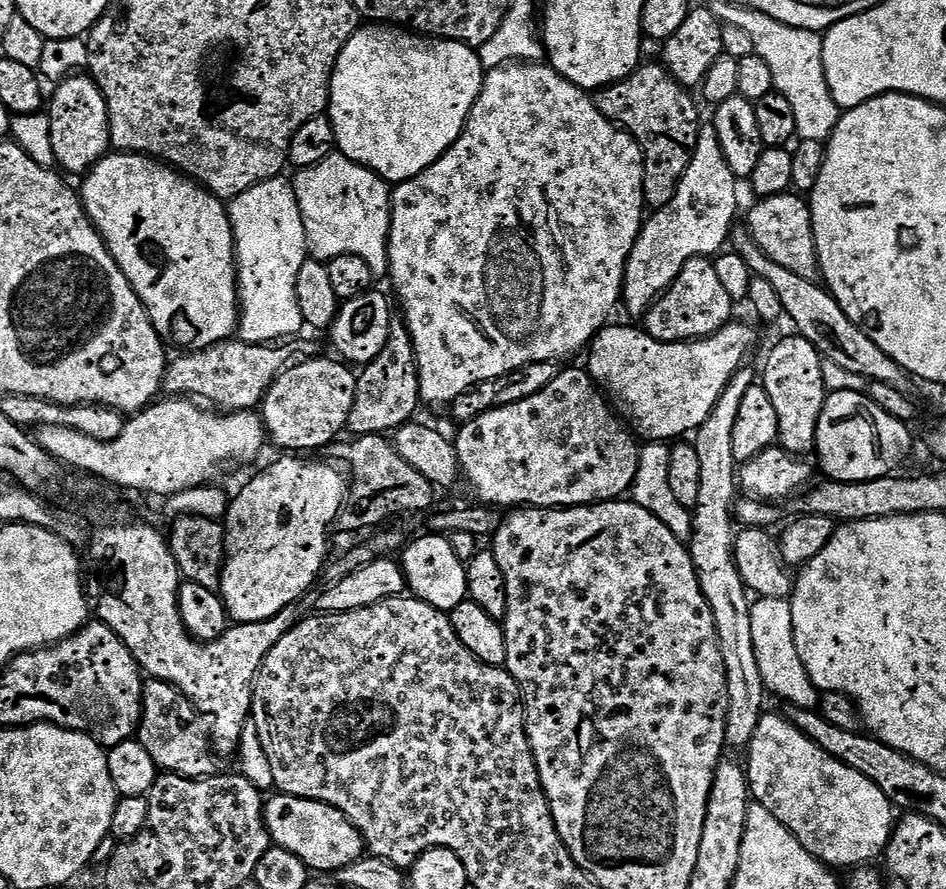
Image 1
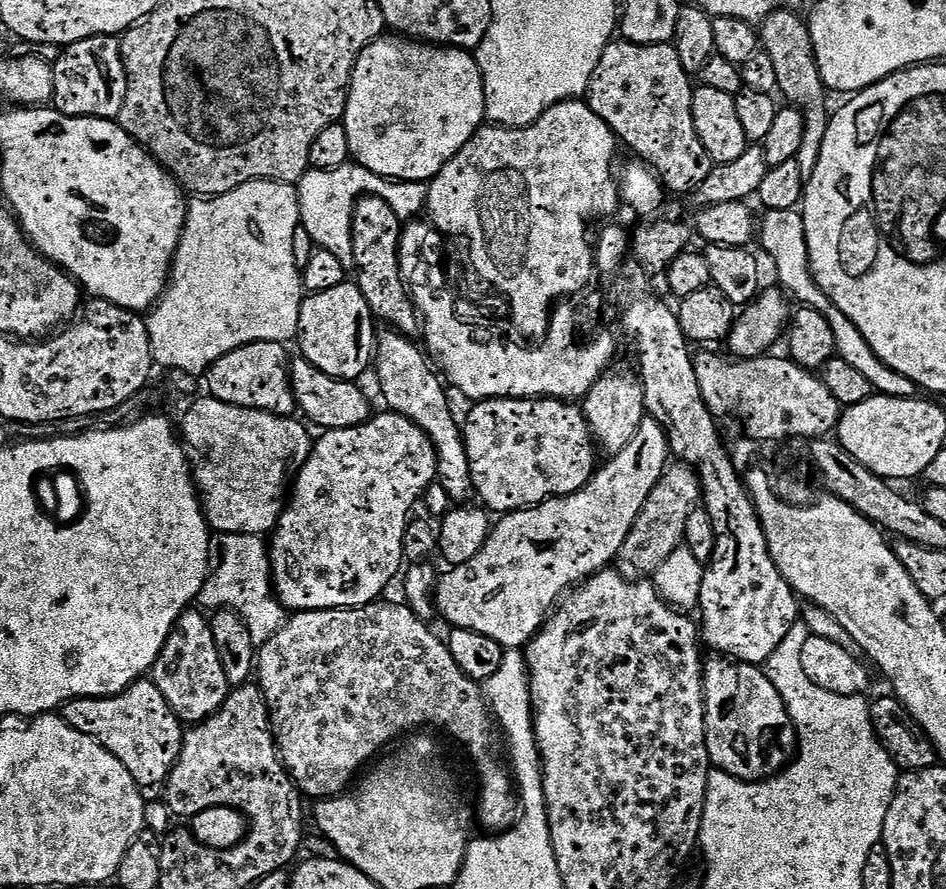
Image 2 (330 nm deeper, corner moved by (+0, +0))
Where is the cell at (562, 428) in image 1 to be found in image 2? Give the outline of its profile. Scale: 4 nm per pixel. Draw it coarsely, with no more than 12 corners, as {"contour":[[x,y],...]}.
{"contour":[[481,400],[462,424],[472,487],[507,514],[588,485],[583,407]]}

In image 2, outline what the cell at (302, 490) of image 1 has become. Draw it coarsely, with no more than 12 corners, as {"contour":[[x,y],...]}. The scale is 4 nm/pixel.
{"contour":[[391,410],[329,428],[270,533],[285,609],[377,603],[437,479]]}

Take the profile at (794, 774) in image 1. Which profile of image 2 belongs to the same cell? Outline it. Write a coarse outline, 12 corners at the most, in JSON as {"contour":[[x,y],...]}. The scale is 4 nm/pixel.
{"contour":[[704,665],[708,759],[745,782],[798,752],[763,667]]}

